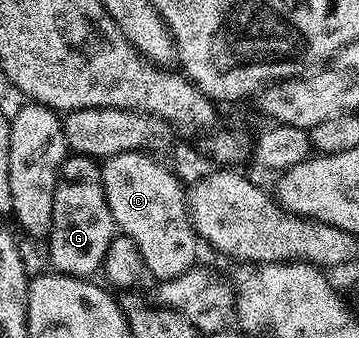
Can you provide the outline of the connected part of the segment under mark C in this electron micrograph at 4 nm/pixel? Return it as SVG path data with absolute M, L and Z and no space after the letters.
M129 151L103 162L105 196L117 230L132 238L155 280L180 277L197 262L200 241L190 220L188 193L182 181L145 152Z

